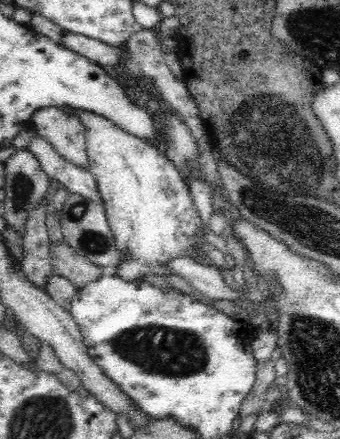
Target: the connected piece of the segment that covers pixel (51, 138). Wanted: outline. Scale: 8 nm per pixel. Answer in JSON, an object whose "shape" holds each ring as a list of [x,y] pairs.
{"shape":[[[57,106],[39,108],[29,123],[66,161],[82,169],[88,167],[86,130],[72,110]]]}

